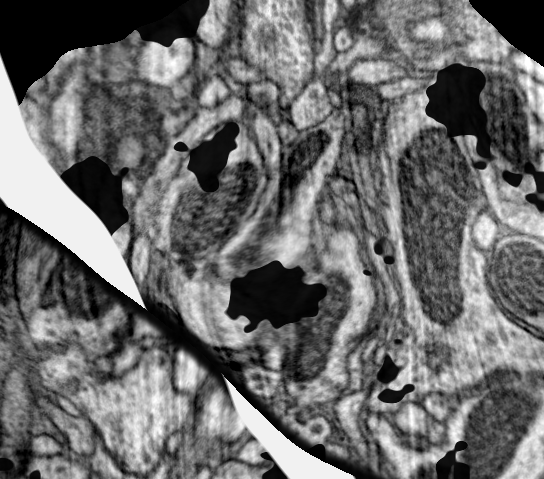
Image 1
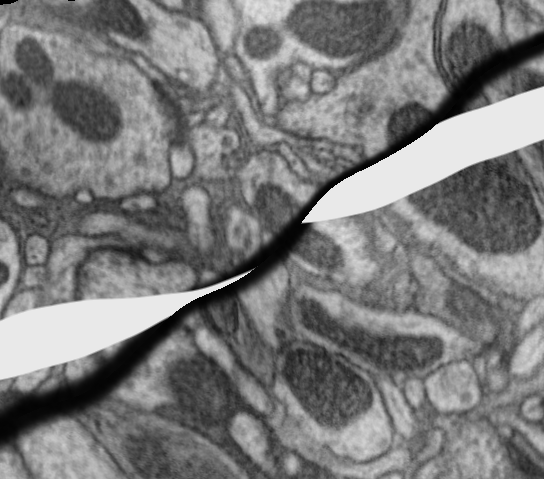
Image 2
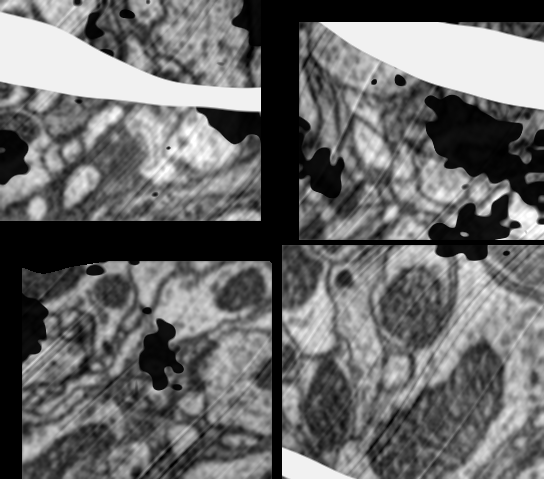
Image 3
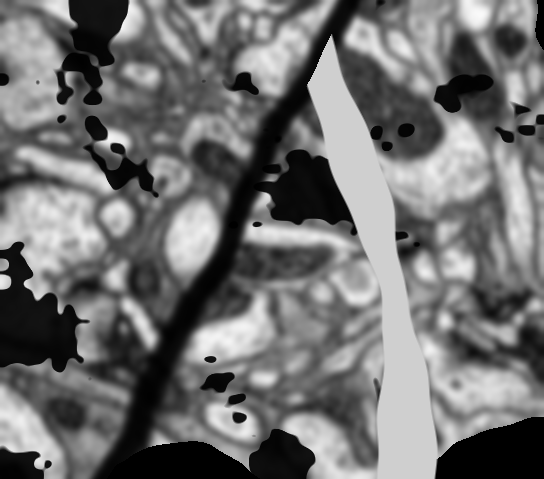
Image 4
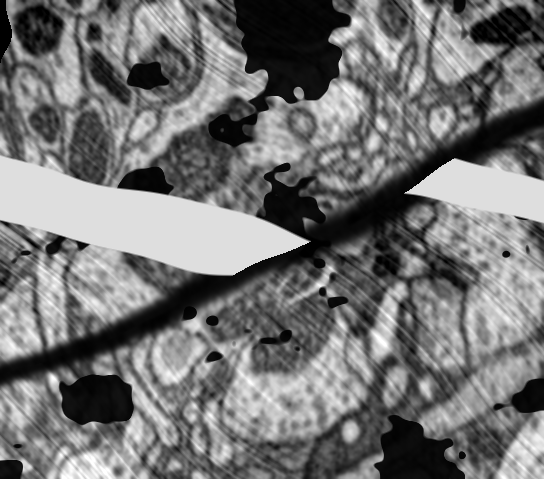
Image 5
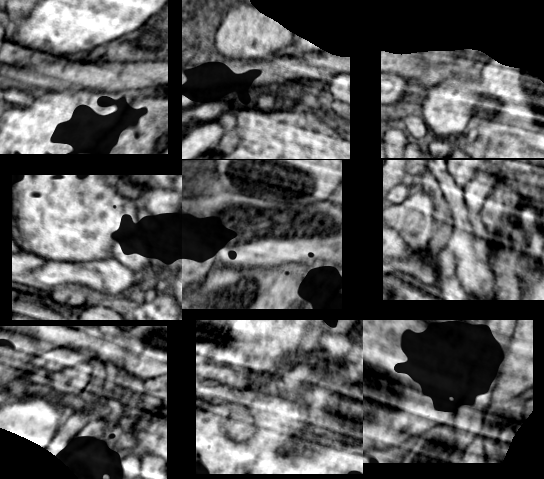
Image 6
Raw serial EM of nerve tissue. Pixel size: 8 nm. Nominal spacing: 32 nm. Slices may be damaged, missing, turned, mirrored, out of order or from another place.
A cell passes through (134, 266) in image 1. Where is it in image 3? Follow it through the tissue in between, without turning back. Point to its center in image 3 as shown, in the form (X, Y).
(72, 147)

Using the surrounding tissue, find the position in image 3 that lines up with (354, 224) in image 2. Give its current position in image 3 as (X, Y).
(526, 476)

